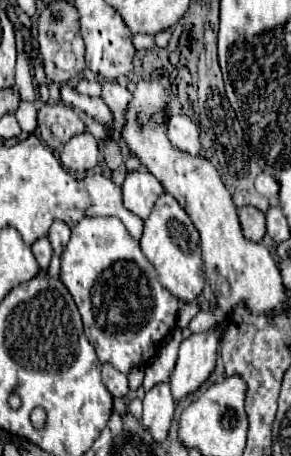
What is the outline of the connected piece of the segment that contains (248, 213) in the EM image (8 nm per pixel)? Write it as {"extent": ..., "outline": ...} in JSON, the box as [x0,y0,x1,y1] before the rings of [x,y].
{"extent":[238,206,266,242],"outline":[[[254,206],[238,208],[238,216],[240,216],[242,234],[252,242],[260,242],[262,236],[266,234],[266,216]]]}

